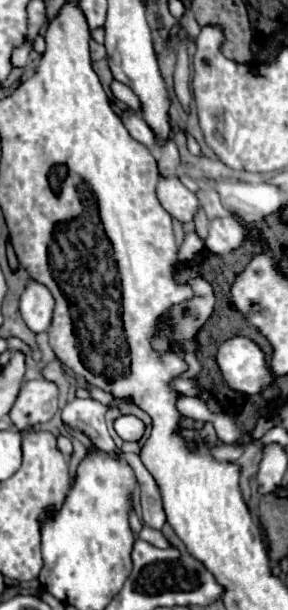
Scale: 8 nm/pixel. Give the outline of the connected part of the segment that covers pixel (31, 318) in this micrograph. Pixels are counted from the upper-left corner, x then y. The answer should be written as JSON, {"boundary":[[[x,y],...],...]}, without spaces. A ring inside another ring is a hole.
{"boundary":[[[30,279],[20,297],[20,313],[26,325],[32,329],[32,333],[48,331],[52,319],[52,307],[54,297],[50,295],[50,291],[42,283]]]}

